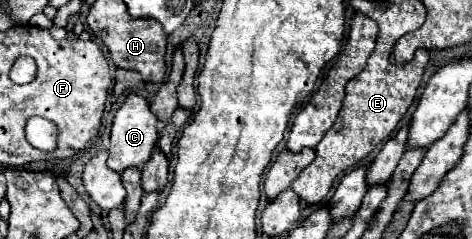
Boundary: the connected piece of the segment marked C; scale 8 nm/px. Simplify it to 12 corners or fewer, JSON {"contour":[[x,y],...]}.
{"contour":[[128,94],[110,130],[108,166],[142,168],[158,142],[158,118]]}

